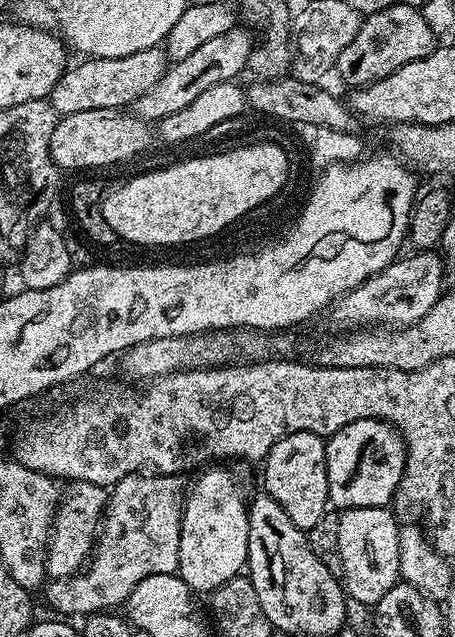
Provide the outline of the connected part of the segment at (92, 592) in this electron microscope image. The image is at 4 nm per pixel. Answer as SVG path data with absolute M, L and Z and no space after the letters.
M146 472L125 475L110 490L107 510L103 512L99 526L99 536L95 538L95 548L85 566L85 571L71 577L57 577L48 580L47 601L56 609L56 614L72 613L78 619L86 618L92 613L114 610L130 598L135 585L151 575L174 574L179 568L181 551L181 519L185 500L185 484L179 475L148 475Z

